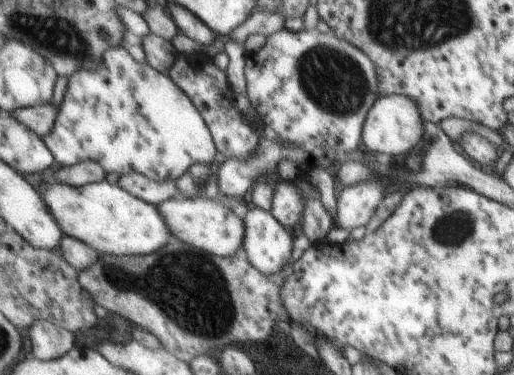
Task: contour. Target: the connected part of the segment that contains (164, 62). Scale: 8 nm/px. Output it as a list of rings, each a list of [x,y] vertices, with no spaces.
[[[151,32],[141,37],[141,40],[145,63],[154,71],[169,76],[168,71],[174,63],[176,54],[171,43]]]

